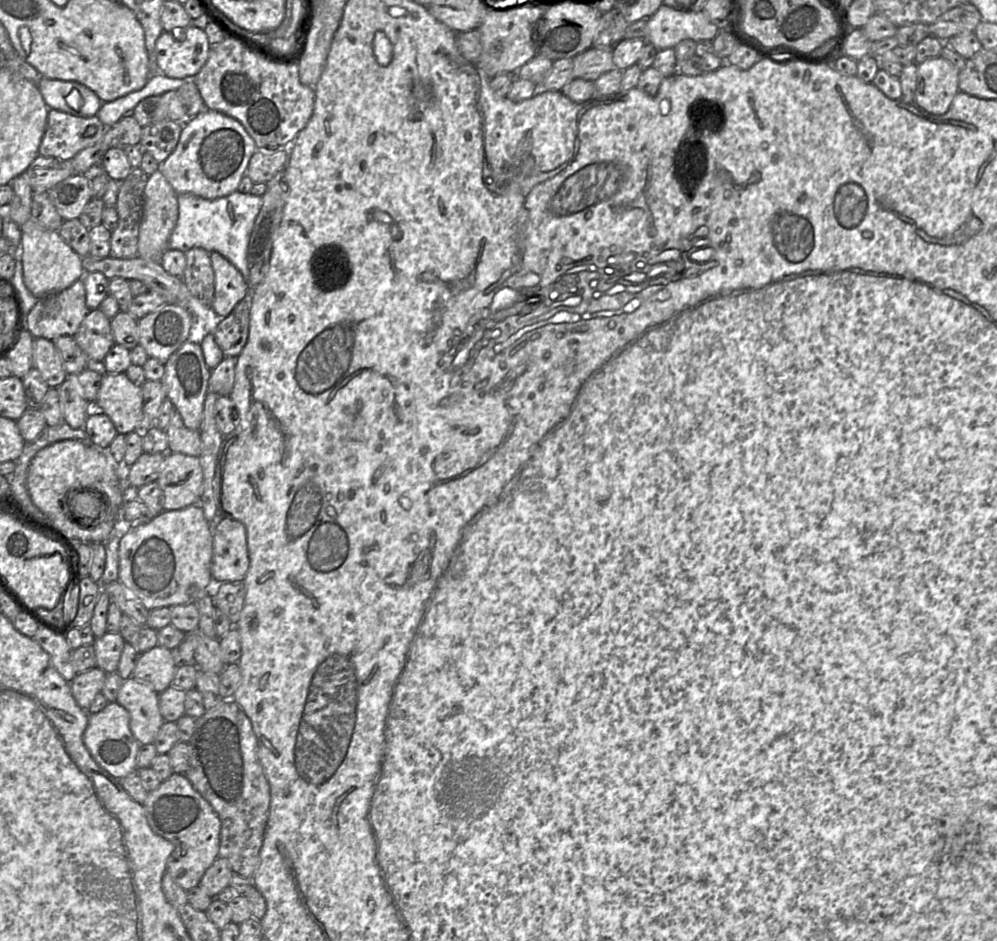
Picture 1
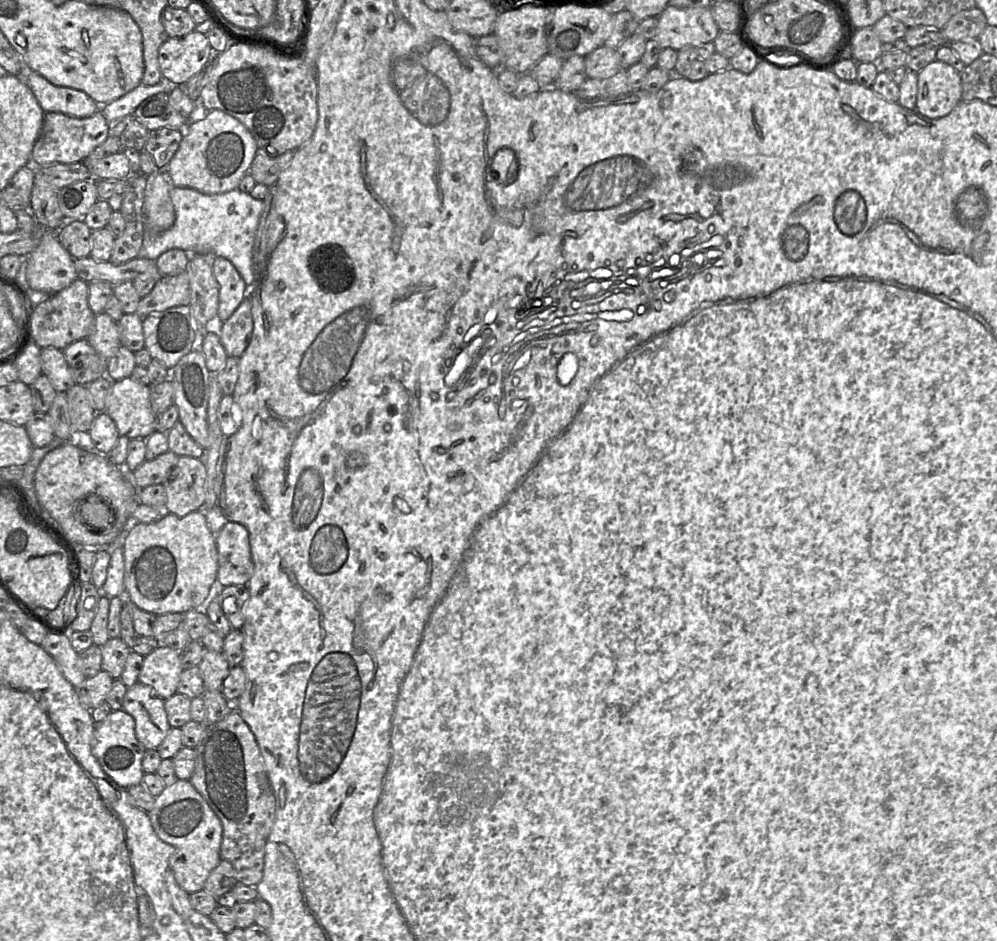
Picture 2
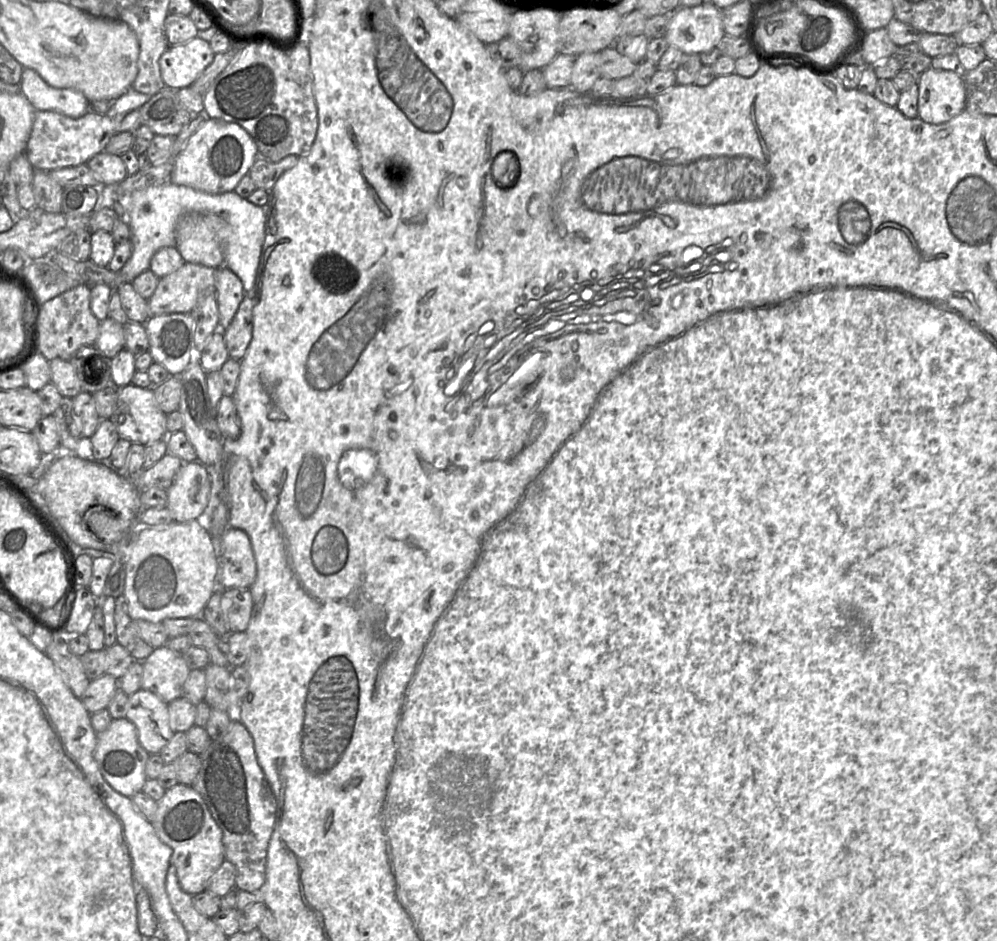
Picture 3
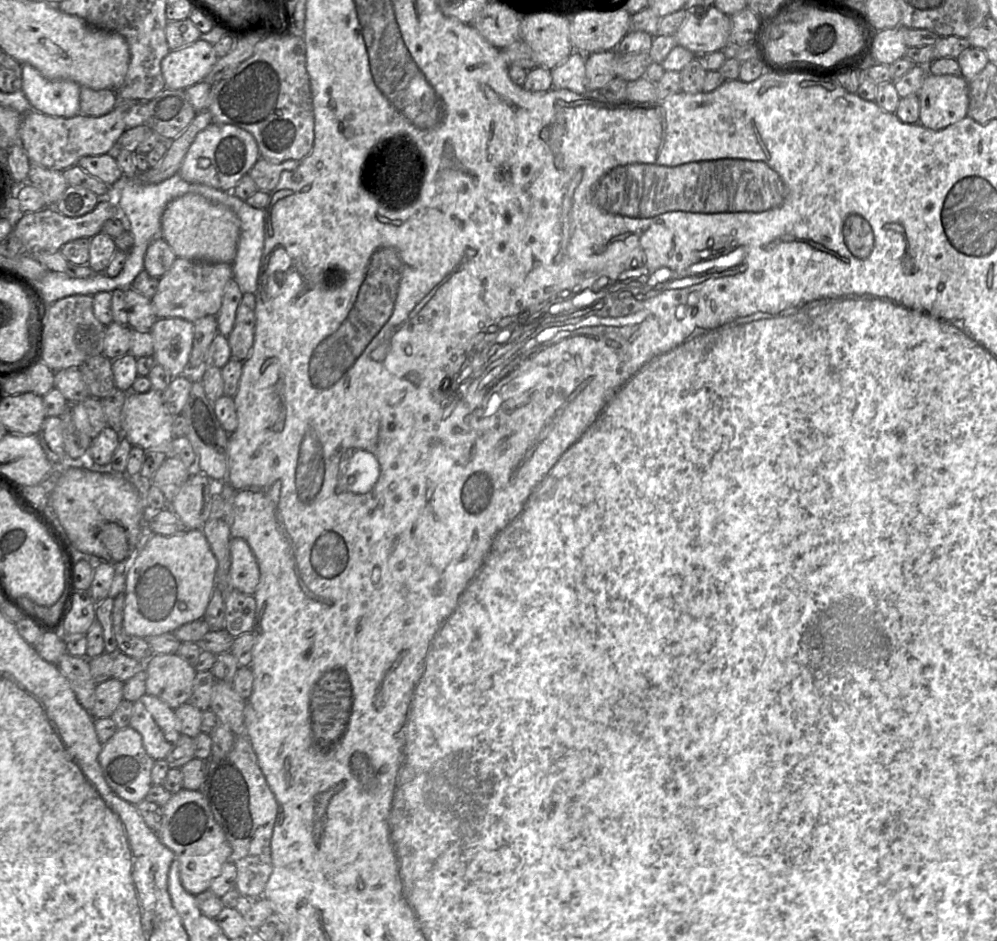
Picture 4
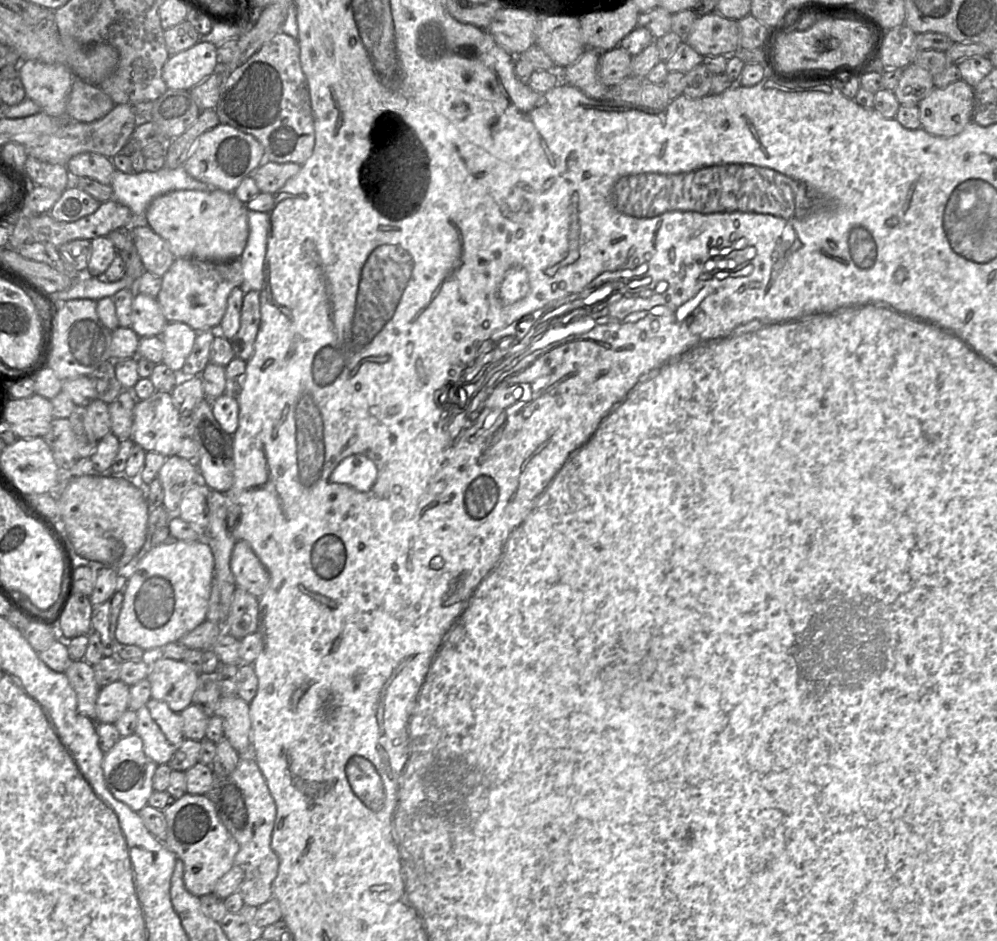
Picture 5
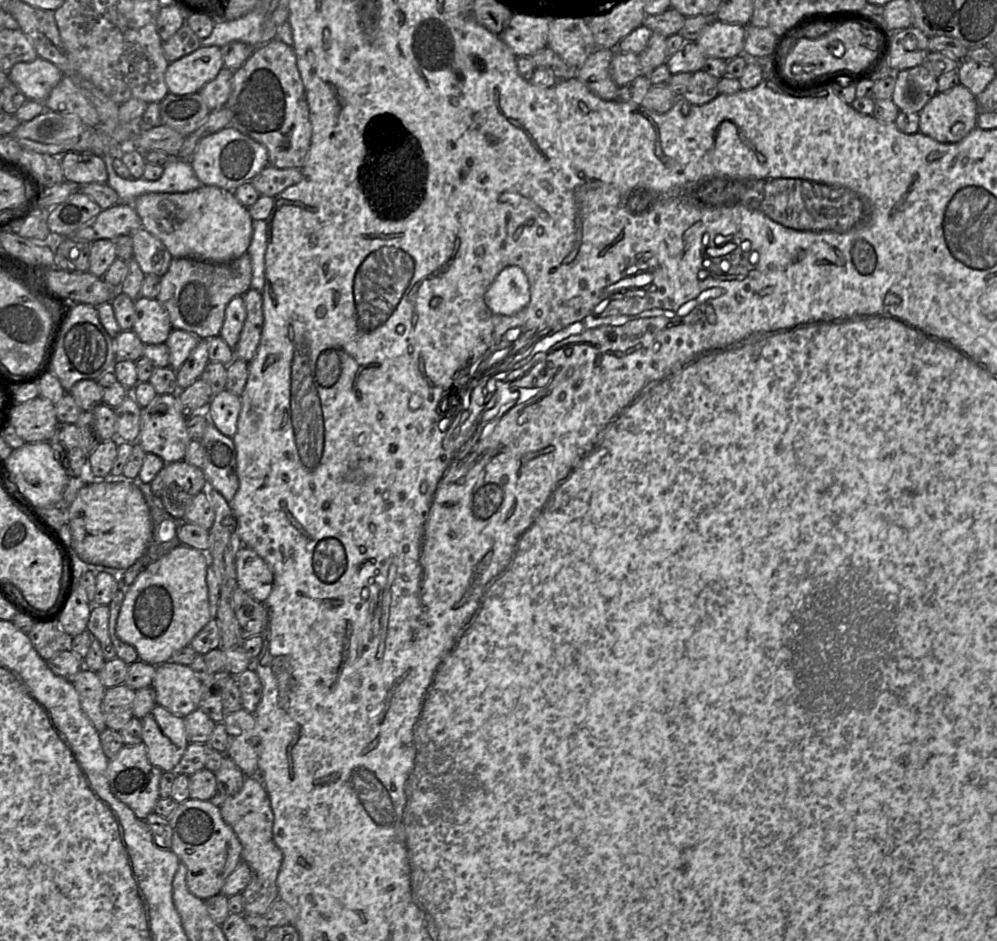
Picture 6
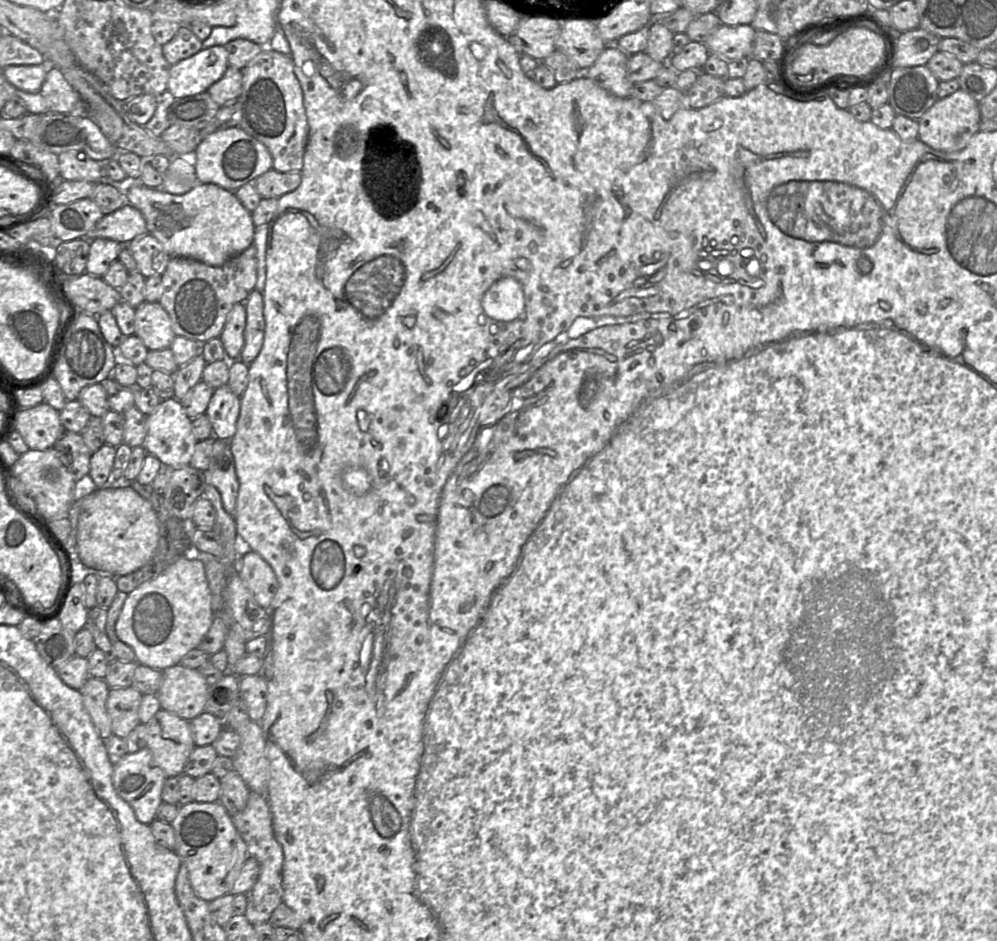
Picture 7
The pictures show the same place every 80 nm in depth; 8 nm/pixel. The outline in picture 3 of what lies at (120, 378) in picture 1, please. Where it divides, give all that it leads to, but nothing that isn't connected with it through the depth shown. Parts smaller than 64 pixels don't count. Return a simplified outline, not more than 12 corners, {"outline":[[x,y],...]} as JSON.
{"outline":[[118,387],[111,416],[120,438],[166,439],[166,414],[152,388]]}

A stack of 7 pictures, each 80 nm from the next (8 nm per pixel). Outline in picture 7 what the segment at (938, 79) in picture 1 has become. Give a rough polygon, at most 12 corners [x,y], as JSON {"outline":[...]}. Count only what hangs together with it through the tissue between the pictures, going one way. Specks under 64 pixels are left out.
{"outline":[[959,88],[918,120],[918,139],[958,152],[980,131],[979,102]]}

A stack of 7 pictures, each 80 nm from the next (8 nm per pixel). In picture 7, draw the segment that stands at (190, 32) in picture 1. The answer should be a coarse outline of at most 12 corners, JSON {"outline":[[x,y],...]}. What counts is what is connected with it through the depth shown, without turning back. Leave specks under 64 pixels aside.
{"outline":[[224,46],[170,66],[174,98],[207,92],[228,66]]}

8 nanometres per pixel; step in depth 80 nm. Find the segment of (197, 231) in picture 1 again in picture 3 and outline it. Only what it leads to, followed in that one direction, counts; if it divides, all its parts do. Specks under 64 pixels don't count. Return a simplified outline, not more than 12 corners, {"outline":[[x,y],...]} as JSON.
{"outline":[[171,181],[119,195],[133,244],[131,282],[180,217],[216,214],[231,226],[225,266],[254,289],[265,206],[235,191],[209,194]]}

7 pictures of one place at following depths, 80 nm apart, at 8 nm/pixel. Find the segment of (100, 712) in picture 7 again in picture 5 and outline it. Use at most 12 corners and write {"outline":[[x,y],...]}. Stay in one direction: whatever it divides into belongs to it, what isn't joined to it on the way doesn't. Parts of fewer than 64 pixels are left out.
{"outline":[[71,661],[64,672],[79,710],[96,721],[100,690],[93,666]]}

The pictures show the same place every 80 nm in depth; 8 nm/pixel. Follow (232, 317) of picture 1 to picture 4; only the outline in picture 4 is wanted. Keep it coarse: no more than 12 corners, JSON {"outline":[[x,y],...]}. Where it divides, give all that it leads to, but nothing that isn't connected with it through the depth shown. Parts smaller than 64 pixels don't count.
{"outline":[[244,293],[227,336],[232,358],[245,361],[254,343],[256,299]]}

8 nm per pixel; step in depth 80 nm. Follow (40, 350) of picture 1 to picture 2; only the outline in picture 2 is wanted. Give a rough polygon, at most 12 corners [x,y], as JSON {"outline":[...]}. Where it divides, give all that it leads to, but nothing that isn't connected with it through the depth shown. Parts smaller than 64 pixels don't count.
{"outline":[[41,350],[41,369],[56,392],[74,384],[63,350]]}

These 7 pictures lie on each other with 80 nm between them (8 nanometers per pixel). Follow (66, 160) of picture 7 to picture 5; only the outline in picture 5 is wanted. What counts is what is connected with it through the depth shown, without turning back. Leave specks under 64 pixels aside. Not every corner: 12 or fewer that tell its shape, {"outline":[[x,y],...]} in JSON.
{"outline":[[80,153],[66,164],[72,177],[111,185],[112,158]]}

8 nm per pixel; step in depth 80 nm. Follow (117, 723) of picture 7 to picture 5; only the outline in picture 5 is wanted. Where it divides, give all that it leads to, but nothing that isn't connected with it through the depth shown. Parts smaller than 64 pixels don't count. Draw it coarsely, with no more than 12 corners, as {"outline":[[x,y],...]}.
{"outline":[[130,686],[101,687],[96,721],[114,724],[128,709]]}

